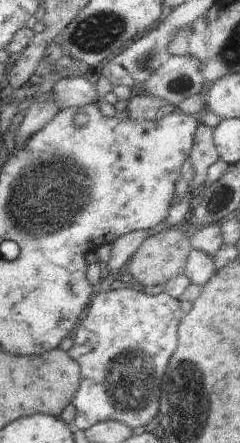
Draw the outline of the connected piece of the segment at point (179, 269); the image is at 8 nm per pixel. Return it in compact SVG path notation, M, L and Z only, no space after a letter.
M179 227L167 228L165 231L147 237L141 243L135 254L128 260L126 273L150 291L152 286L165 284L171 278L185 272L187 257L191 249L193 245L185 232L179 231Z

